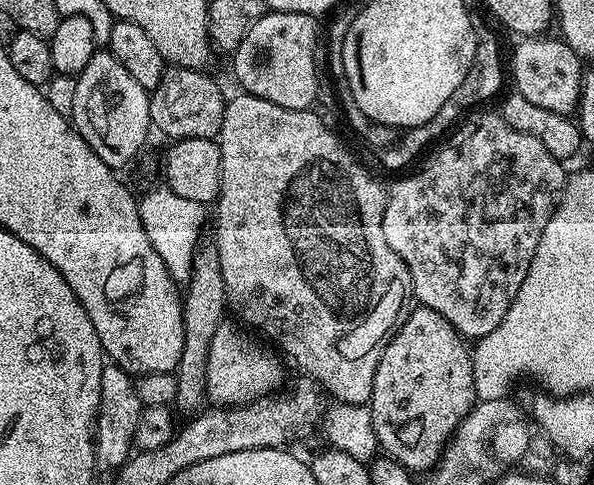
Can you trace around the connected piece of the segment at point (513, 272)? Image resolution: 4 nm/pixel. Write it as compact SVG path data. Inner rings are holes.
M501 114L486 115L467 135L459 137L455 143L442 147L434 155L434 160L423 171L410 175L407 179L398 179L394 184L389 184L384 209L384 241L392 245L392 253L404 261L404 265L410 274L410 290L413 298L421 306L428 309L436 309L444 321L448 321L458 331L458 334L470 341L484 338L500 321L504 321L504 313L508 313L508 305L520 293L520 285L524 285L524 277L528 277L528 269L532 265L532 257L536 257L536 247L540 245L540 237L544 233L544 225L548 225L550 214L561 196L562 189L566 185L568 171L565 171L563 160L552 157L536 137L528 137L528 133L520 133L520 129L512 129L508 121L504 121Z

